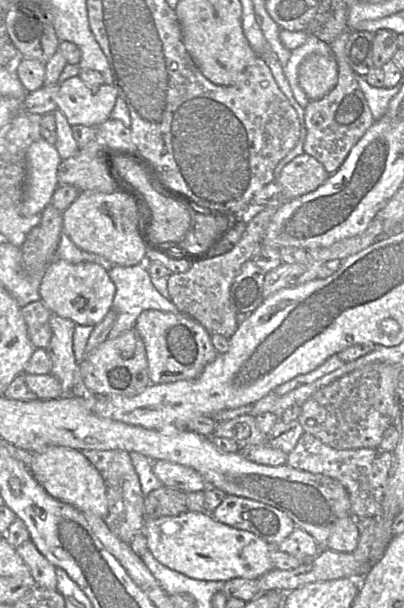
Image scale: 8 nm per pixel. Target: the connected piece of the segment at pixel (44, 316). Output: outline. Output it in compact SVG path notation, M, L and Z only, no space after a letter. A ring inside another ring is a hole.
M42 300L28 303L20 309L31 343L37 348L46 348L51 339L49 318L51 311Z

